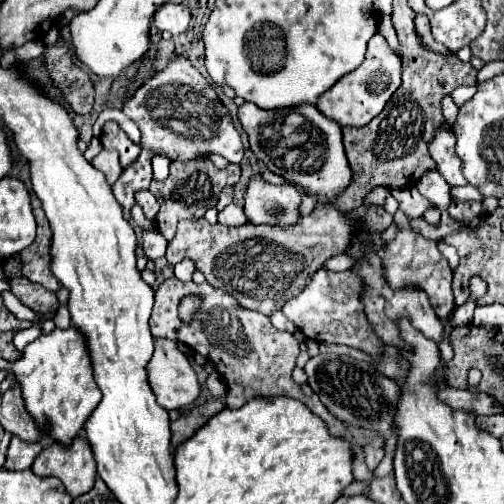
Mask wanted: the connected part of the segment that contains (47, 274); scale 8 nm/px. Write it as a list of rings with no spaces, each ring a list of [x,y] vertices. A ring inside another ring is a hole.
[[[41,208],[35,212],[37,218],[37,238],[21,252],[23,256],[23,276],[31,282],[41,282],[47,290],[59,290],[61,282],[49,270],[49,248],[51,248],[51,226]]]

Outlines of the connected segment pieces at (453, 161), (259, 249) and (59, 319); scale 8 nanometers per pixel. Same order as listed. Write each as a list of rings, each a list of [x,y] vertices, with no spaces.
[[[441,128],[437,130],[437,134],[429,146],[429,154],[435,160],[439,174],[447,180],[447,184],[451,188],[467,184],[467,180],[463,178],[463,172],[461,172],[459,156],[455,154],[455,136],[451,130],[441,130]]]
[[[317,202],[317,208],[311,216],[303,216],[297,226],[257,226],[251,222],[245,222],[243,226],[223,226],[223,224],[209,224],[205,218],[199,220],[187,220],[179,222],[175,238],[167,246],[167,262],[177,264],[185,258],[193,260],[197,270],[201,270],[211,286],[219,286],[221,290],[227,290],[243,308],[255,310],[261,314],[273,314],[283,308],[287,300],[297,296],[303,286],[311,280],[311,276],[331,258],[337,254],[345,254],[347,246],[351,246],[351,240],[355,236],[355,230],[351,230],[351,222],[347,222],[347,216],[339,212],[335,206],[327,206]]]
[[[60,305],[56,310],[56,315],[54,317],[55,326],[61,329],[67,329],[71,326],[71,317],[68,307],[65,305]]]

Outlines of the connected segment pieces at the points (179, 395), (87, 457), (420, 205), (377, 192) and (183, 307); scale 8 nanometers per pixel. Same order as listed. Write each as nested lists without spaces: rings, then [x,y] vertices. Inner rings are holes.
[[[153,338],[153,342],[155,342],[155,352],[153,352],[153,358],[151,358],[149,366],[147,366],[147,372],[149,372],[149,382],[151,382],[151,388],[153,388],[155,396],[157,396],[157,402],[165,410],[185,410],[203,392],[203,388],[201,388],[201,384],[197,380],[197,374],[191,368],[187,356],[179,350],[175,340]]]
[[[77,436],[69,448],[53,442],[45,446],[43,452],[35,458],[31,470],[43,478],[59,478],[67,494],[71,494],[71,498],[77,498],[91,490],[95,482],[93,450],[81,436]]]
[[[403,188],[403,190],[393,190],[391,192],[397,202],[399,202],[399,210],[405,212],[407,218],[419,218],[423,216],[423,212],[433,206],[425,196],[421,196],[417,192],[417,188]]]
[[[378,186],[373,188],[371,192],[364,198],[363,202],[365,205],[378,205],[383,206],[385,202],[385,198],[389,193],[389,189],[383,186]]]
[[[193,294],[185,296],[181,300],[181,304],[179,304],[179,318],[181,318],[181,322],[189,324],[197,312],[201,312],[201,296],[193,296]]]

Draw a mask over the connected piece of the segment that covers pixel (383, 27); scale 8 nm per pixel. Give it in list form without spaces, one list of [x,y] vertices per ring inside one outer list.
[[[381,16],[379,20],[379,26],[377,26],[377,32],[387,38],[387,44],[391,46],[391,50],[399,56],[399,40],[397,40],[397,32],[393,28],[393,22],[391,22],[391,16]]]

